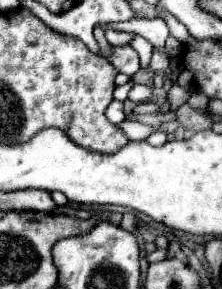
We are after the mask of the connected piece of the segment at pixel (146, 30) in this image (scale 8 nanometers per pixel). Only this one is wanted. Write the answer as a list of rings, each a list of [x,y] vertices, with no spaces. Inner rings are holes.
[[[134,18],[132,22],[118,22],[118,24],[104,24],[104,28],[114,28],[114,30],[132,30],[136,34],[142,34],[160,54],[164,54],[168,58],[166,52],[166,40],[170,36],[167,24],[161,18]]]

